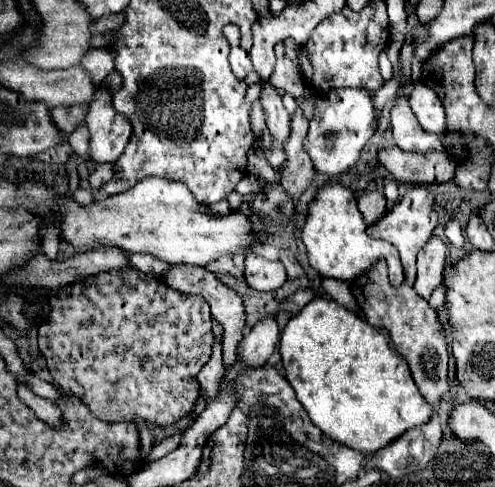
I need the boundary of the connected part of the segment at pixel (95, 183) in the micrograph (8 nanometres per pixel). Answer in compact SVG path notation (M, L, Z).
M97 165L89 175L89 183L93 189L101 189L113 177L113 165Z

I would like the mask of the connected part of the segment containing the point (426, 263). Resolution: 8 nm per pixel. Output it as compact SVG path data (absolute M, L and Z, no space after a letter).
M431 237L417 255L417 281L415 289L421 297L429 299L431 291L441 283L447 257L447 241L441 237Z

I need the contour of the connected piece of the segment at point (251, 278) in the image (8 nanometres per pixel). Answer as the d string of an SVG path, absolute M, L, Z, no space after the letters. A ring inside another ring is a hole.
M249 253L245 257L245 281L257 291L275 291L287 281L287 275L281 261L267 261Z

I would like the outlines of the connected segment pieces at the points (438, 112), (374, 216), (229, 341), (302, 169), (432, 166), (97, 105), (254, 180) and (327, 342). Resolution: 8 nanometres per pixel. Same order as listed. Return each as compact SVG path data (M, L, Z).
M415 81L409 103L425 131L445 135L445 109L429 85Z
M367 191L357 199L357 205L359 205L359 211L363 213L365 221L369 225L373 225L373 221L377 221L377 219L381 219L385 215L387 199L385 199L385 195L381 191Z
M173 265L161 277L161 281L177 291L183 291L189 295L201 295L211 305L211 315L225 331L223 333L223 369L229 371L237 363L237 357L239 357L237 349L243 341L243 329L245 329L245 307L241 303L241 297L237 293L233 293L233 289L229 289L215 273L207 271L205 267L197 267L197 265Z
M297 107L293 121L293 135L289 137L289 141L285 143L285 153L287 153L287 163L279 169L281 173L281 187L285 189L285 193L291 199L299 199L301 193L311 185L313 179L313 161L309 157L309 153L305 153L305 137L307 137L307 129L309 129L309 121L305 121L303 109Z
M397 147L377 151L377 161L401 183L445 183L455 177L455 161L449 153L407 153Z
M105 89L97 91L89 103L85 123L91 133L91 159L95 163L115 163L129 143L131 121L113 109L111 95Z
M247 175L237 183L235 191L241 195L259 195L263 191L263 183L257 175Z
M315 297L295 317L289 319L281 331L279 351L283 357L283 369L287 381L297 393L297 401L309 411L311 421L331 439L349 445L365 455L377 453L385 445L391 445L409 427L421 425L431 417L429 403L421 397L405 357L401 357L387 335L381 329L371 327L365 319L347 311L339 303L327 297Z

